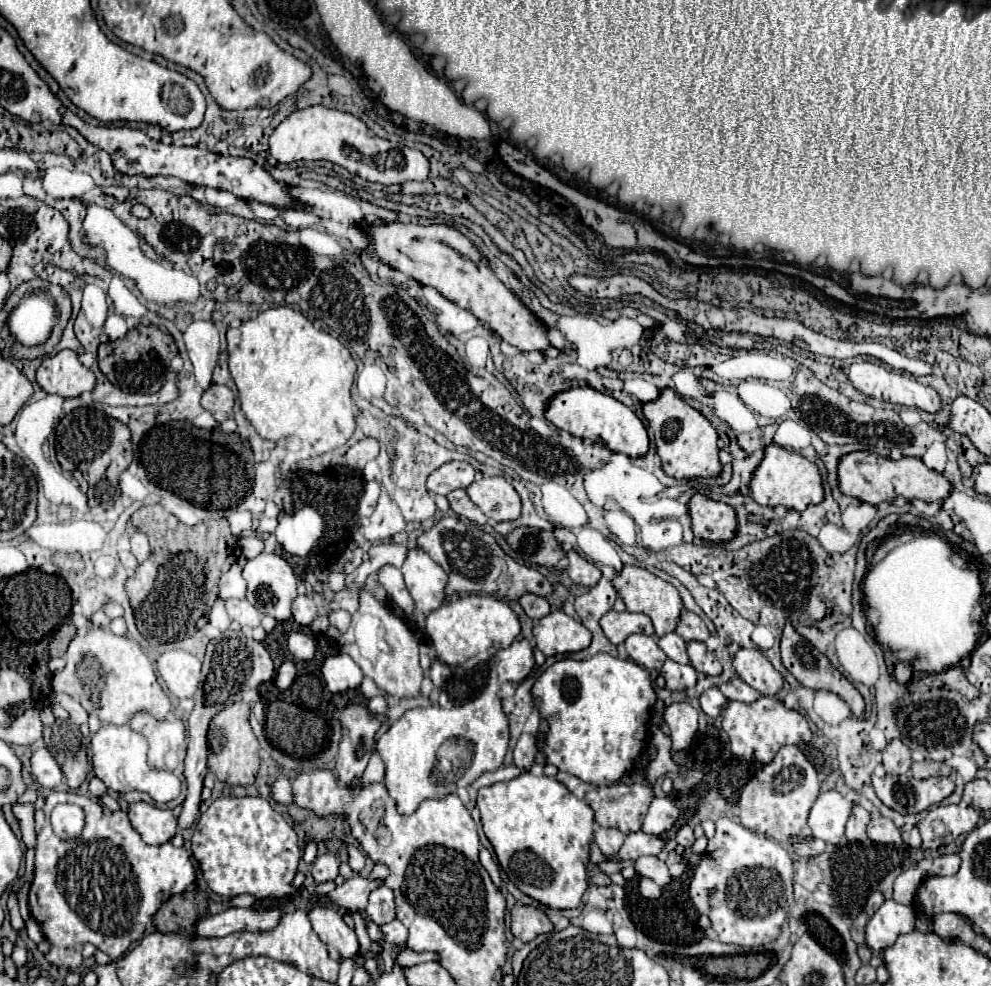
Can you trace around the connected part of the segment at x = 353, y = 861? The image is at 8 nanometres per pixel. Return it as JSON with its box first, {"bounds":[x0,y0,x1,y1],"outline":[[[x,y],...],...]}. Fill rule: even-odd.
{"bounds":[349,845,365,873],"outline":[[[349,845],[349,865],[355,873],[359,873],[365,867],[365,855],[361,853],[361,849]]]}

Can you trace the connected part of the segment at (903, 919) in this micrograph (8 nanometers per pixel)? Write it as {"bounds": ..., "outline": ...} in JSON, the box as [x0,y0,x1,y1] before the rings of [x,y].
{"bounds":[865,899,915,951],"outline":[[[887,899],[869,919],[869,925],[865,929],[867,933],[865,943],[873,951],[885,951],[885,947],[891,947],[899,935],[907,935],[913,931],[915,931],[913,907],[905,907],[893,899]]]}

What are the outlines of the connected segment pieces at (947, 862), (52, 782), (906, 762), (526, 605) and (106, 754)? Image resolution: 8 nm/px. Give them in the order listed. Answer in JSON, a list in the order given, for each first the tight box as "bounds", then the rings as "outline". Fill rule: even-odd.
[{"bounds":[929,855,961,875],"outline":[[[941,855],[933,859],[929,875],[955,875],[959,871],[959,865],[961,865],[959,855]]]},{"bounds":[31,747,63,789],"outline":[[[47,747],[37,749],[33,753],[31,773],[37,779],[37,783],[45,789],[53,789],[53,787],[63,783],[63,771],[61,771],[57,759],[53,759],[53,753]]]},{"bounds":[883,739,911,775],"outline":[[[893,739],[883,751],[883,767],[889,775],[905,775],[911,769],[911,751],[901,743],[901,739]]]},{"bounds":[519,593,551,619],"outline":[[[533,593],[521,595],[519,597],[519,605],[525,609],[525,613],[531,619],[541,619],[541,617],[545,617],[551,611],[547,599],[545,597],[539,597],[539,595],[533,595]]]},{"bounds":[91,723,181,803],"outline":[[[103,723],[97,733],[91,737],[91,765],[95,775],[115,793],[121,791],[143,791],[149,793],[155,803],[167,803],[179,797],[181,783],[171,771],[157,771],[147,763],[149,743],[147,739],[133,731],[129,725],[113,727],[111,723]]]}]

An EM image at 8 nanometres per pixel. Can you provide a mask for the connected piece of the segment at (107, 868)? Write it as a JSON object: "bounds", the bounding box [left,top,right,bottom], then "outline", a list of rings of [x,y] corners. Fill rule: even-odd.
{"bounds":[29,791,195,969],"outline":[[[59,791],[47,795],[45,801],[45,827],[37,835],[37,847],[35,847],[35,871],[33,881],[29,889],[29,911],[31,917],[39,923],[43,937],[51,943],[49,953],[45,953],[45,959],[57,967],[57,969],[77,969],[83,961],[81,951],[85,943],[93,943],[101,951],[105,951],[113,961],[121,959],[129,947],[139,941],[147,929],[147,923],[151,921],[151,915],[157,911],[157,907],[167,901],[175,893],[183,893],[193,881],[195,881],[195,869],[193,863],[183,847],[173,847],[171,843],[163,845],[147,845],[139,833],[131,827],[129,817],[125,811],[103,811],[101,803],[73,793],[73,791]],[[59,803],[75,803],[85,811],[85,829],[75,839],[59,839],[49,823],[49,815],[55,805]]]}

